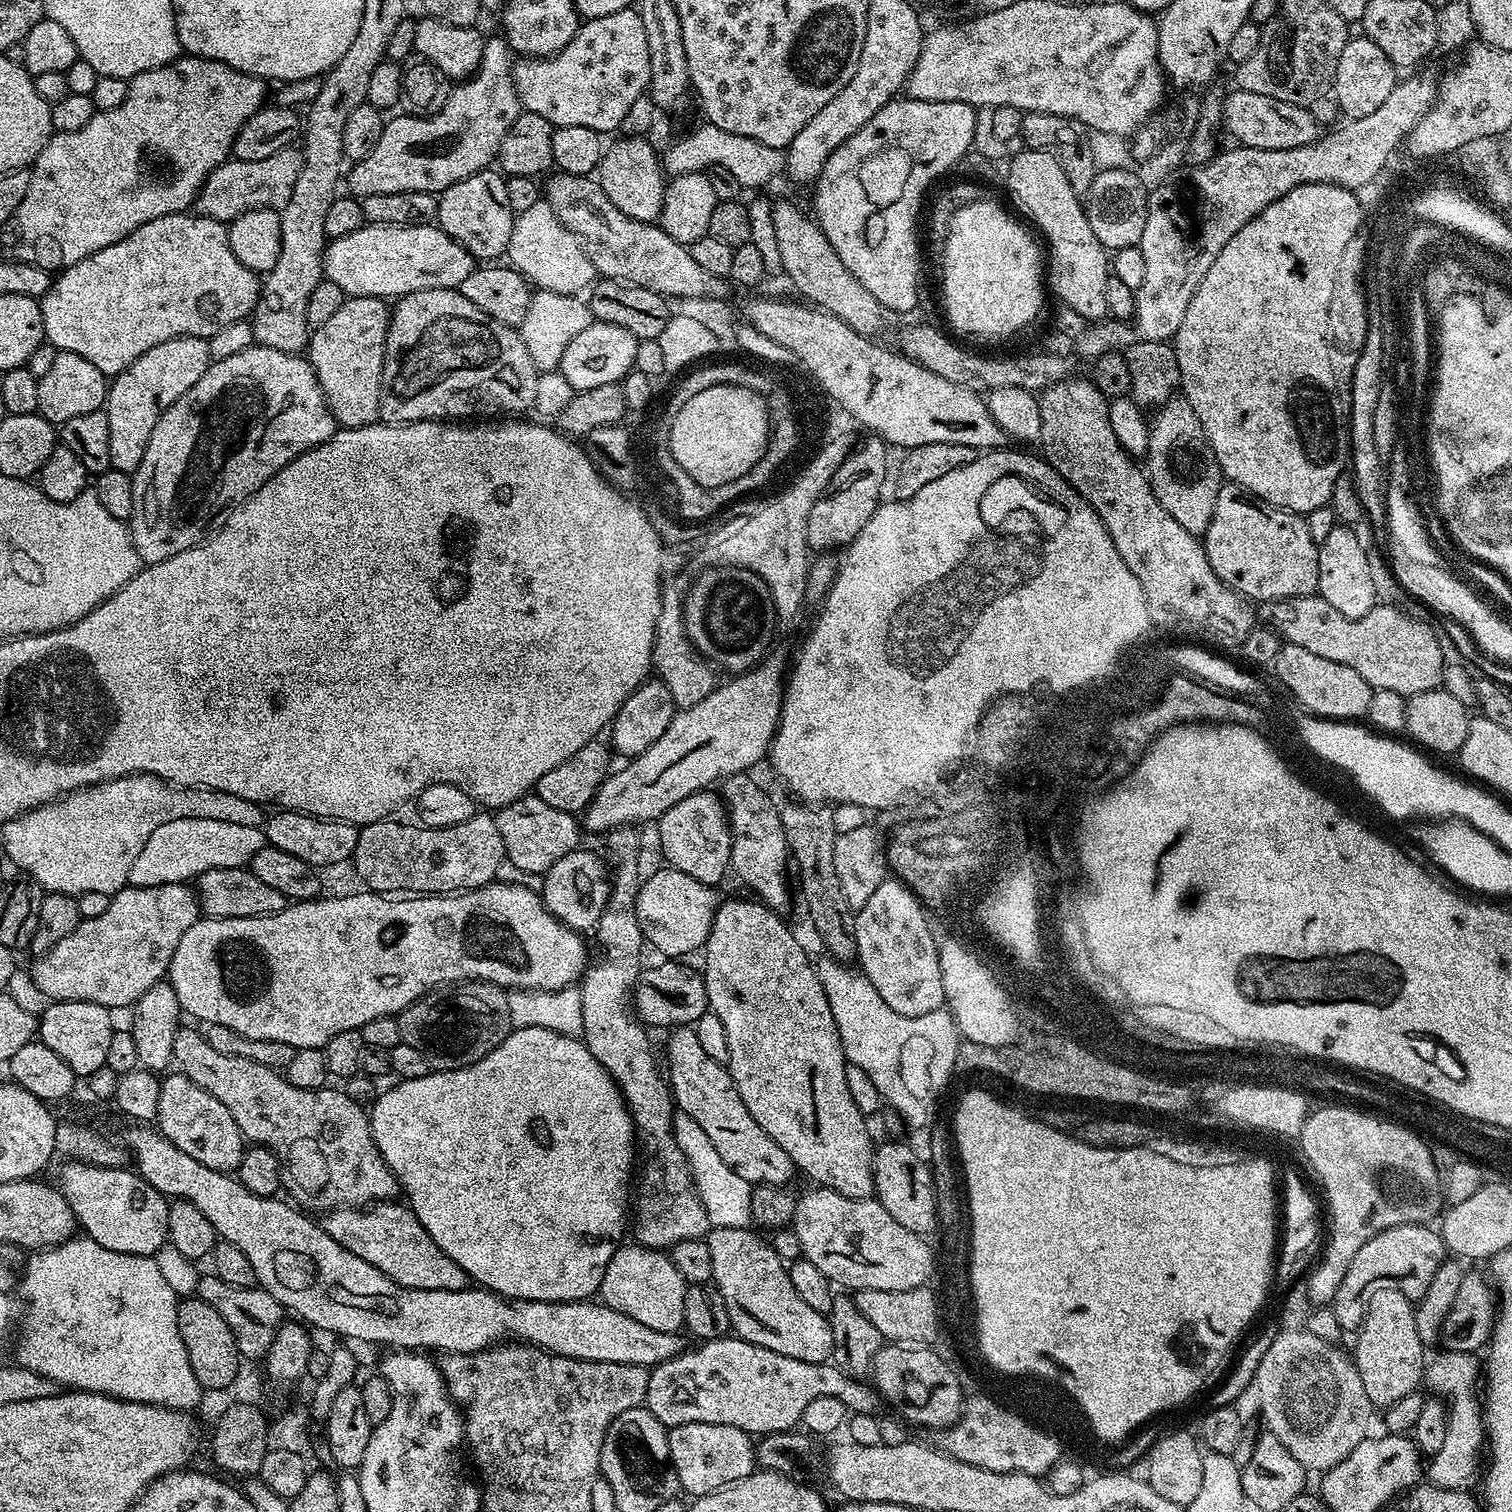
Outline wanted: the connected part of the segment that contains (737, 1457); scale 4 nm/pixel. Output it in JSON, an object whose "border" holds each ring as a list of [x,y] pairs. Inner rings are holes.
{"border":[[[690,1422],[689,1424],[683,1424],[677,1428],[668,1428],[668,1445],[670,1446],[670,1462],[672,1463],[672,1469],[676,1471],[676,1477],[680,1483],[681,1489],[686,1493],[689,1492],[689,1497],[695,1498],[697,1496],[705,1496],[711,1492],[716,1492],[720,1488],[725,1488],[727,1484],[733,1484],[738,1482],[742,1478],[746,1478],[757,1467],[756,1462],[756,1444],[753,1437],[749,1433],[738,1430],[738,1426],[730,1426],[729,1424],[715,1424],[714,1422]]]}

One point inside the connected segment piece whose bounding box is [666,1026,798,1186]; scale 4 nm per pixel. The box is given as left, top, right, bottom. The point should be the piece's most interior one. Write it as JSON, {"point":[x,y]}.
{"point":[700,1087]}

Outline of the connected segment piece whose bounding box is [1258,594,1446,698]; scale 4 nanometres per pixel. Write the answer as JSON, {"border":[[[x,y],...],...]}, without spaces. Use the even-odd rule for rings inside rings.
{"border":[[[1318,594],[1295,596],[1281,600],[1265,600],[1259,605],[1258,616],[1265,625],[1276,629],[1276,632],[1287,643],[1294,646],[1306,646],[1310,654],[1318,654],[1318,658],[1330,658],[1330,662],[1338,662],[1342,666],[1350,666],[1357,674],[1362,674],[1366,682],[1374,690],[1394,690],[1404,697],[1417,696],[1431,688],[1441,687],[1444,678],[1444,648],[1441,637],[1428,624],[1399,612],[1396,608],[1371,608],[1367,614],[1357,620],[1346,618],[1346,614],[1338,614],[1330,602],[1326,602]]]}

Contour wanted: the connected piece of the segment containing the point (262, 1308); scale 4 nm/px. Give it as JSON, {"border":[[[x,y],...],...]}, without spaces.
{"border":[[[207,1274],[196,1284],[195,1295],[202,1302],[210,1302],[218,1314],[226,1321],[226,1326],[230,1326],[230,1334],[234,1334],[234,1342],[238,1346],[241,1357],[245,1361],[259,1361],[268,1355],[270,1342],[274,1342],[274,1334],[285,1323],[286,1312],[281,1308],[280,1303],[264,1288],[259,1286],[254,1288],[243,1288],[242,1286],[226,1286],[222,1278],[215,1274]]]}

